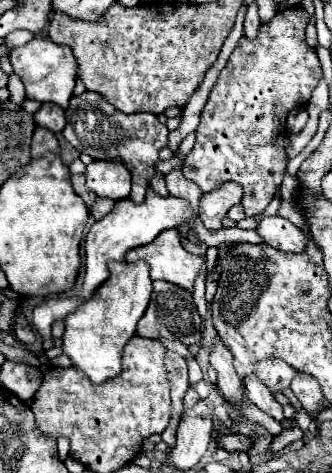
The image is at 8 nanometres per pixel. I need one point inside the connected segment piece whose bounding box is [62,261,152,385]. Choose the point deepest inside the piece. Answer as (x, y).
(96, 333)

